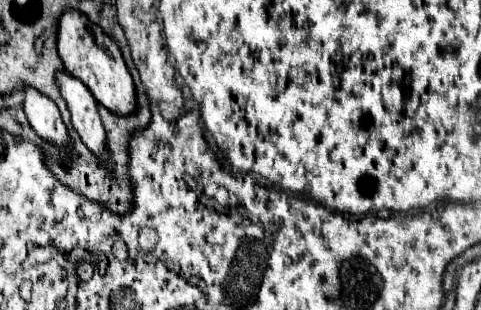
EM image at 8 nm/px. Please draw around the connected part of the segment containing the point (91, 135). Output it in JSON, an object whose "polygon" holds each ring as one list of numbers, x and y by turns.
{"polygon":[[60,72,56,76,56,80,60,86,62,98,66,100,66,106,70,110,72,126,76,128,76,132,80,134,80,138,88,146,88,150,96,156,96,162,100,162,100,166,104,166,112,172,114,162,110,158,106,158,106,150,108,150,106,130,98,116,98,104,94,100,94,96,78,78,72,78,64,72]]}

